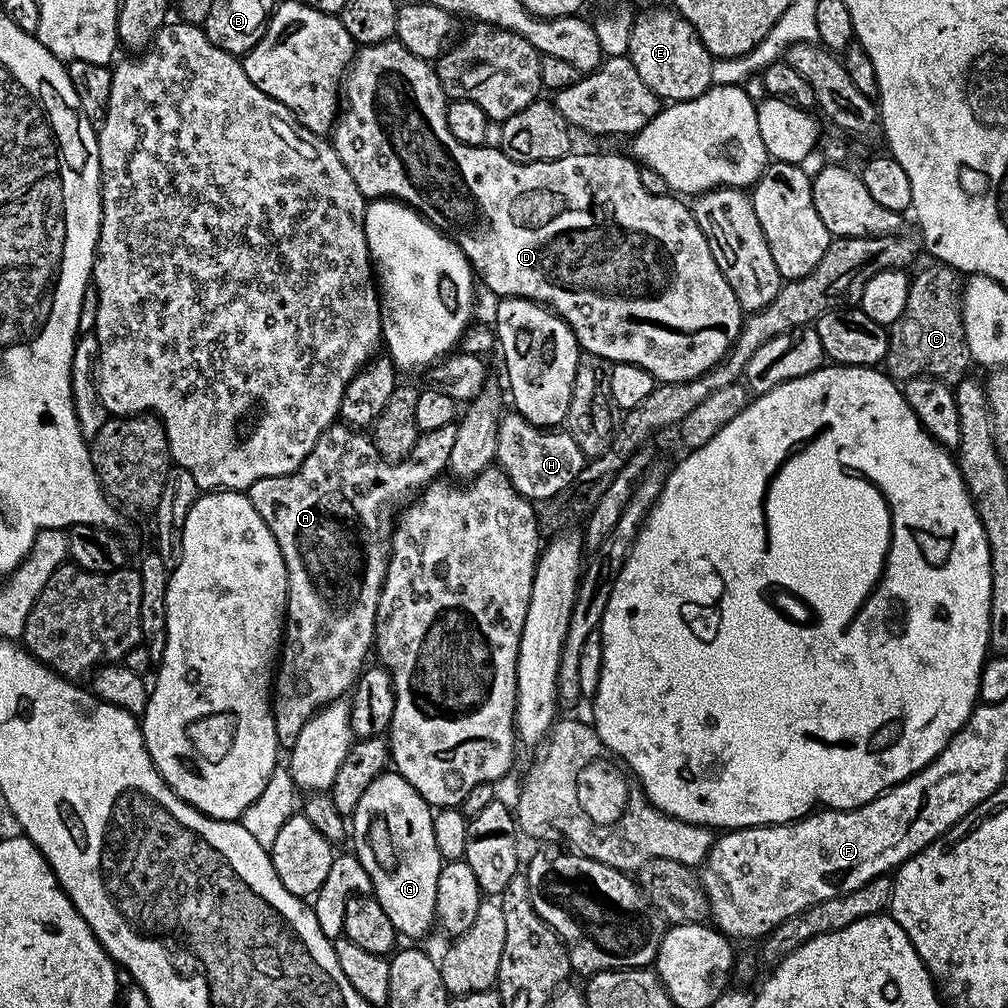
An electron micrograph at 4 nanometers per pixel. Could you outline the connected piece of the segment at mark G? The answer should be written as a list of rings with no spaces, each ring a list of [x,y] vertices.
[[[385,770],[370,786],[362,798],[358,798],[358,806],[350,817],[350,844],[354,847],[354,855],[366,870],[372,883],[371,895],[386,910],[390,922],[394,922],[397,933],[404,936],[424,936],[428,927],[433,927],[436,919],[436,895],[438,894],[438,878],[442,861],[438,842],[434,842],[433,809],[424,801],[422,794],[406,782],[395,770]]]

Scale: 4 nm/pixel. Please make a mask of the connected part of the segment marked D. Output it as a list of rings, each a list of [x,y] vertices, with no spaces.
[[[393,38],[381,44],[363,45],[353,55],[352,63],[346,73],[346,107],[337,119],[331,133],[338,158],[346,170],[350,170],[350,178],[364,195],[365,201],[391,198],[406,204],[424,219],[429,220],[438,231],[449,236],[462,250],[462,254],[472,264],[473,273],[496,295],[496,298],[521,296],[524,300],[532,300],[535,304],[543,304],[552,309],[557,316],[564,319],[576,336],[576,341],[587,355],[600,356],[612,364],[633,364],[642,366],[656,377],[657,381],[666,384],[686,384],[705,376],[715,364],[719,364],[728,355],[736,343],[740,327],[746,319],[738,298],[734,298],[734,290],[730,290],[730,282],[718,270],[718,262],[714,262],[714,254],[710,254],[710,242],[706,234],[698,226],[691,207],[683,199],[675,195],[655,196],[642,186],[640,168],[636,160],[627,155],[615,156],[612,152],[579,152],[573,151],[567,156],[550,162],[534,162],[519,164],[496,146],[466,146],[450,134],[450,126],[446,126],[446,110],[449,101],[444,94],[444,87],[436,76],[436,69],[431,63],[406,50],[399,40]]]

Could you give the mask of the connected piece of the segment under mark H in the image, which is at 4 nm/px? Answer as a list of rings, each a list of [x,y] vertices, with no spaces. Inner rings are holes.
[[[509,410],[501,415],[500,424],[496,428],[495,463],[507,476],[512,489],[527,500],[539,502],[539,500],[554,499],[555,501],[568,491],[574,478],[582,474],[586,457],[582,454],[578,442],[574,442],[574,438],[566,430],[561,430],[559,427],[539,428],[519,412]]]

